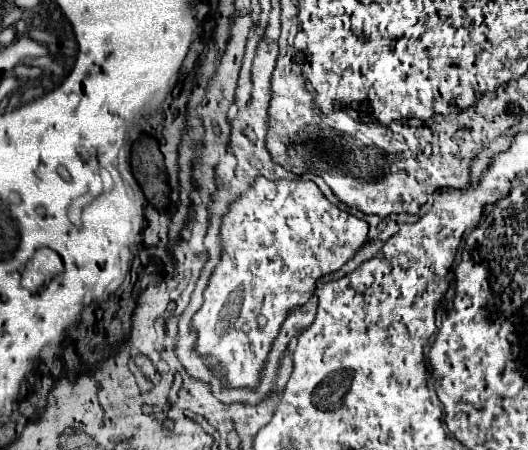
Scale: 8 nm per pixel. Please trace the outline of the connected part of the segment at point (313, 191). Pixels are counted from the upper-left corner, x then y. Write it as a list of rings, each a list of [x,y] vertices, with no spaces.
[[[256,177],[254,185],[250,189],[246,189],[242,195],[238,195],[230,205],[228,205],[228,215],[222,217],[222,225],[220,225],[220,247],[222,247],[222,255],[220,255],[220,263],[214,267],[212,277],[208,281],[208,287],[204,291],[204,303],[198,309],[198,313],[192,317],[192,329],[196,331],[196,353],[200,357],[206,359],[206,363],[210,367],[220,367],[220,375],[222,375],[222,385],[224,387],[234,387],[234,389],[256,389],[260,385],[260,377],[264,371],[264,365],[268,361],[268,353],[272,349],[274,339],[280,333],[280,327],[284,323],[284,319],[288,317],[288,313],[292,313],[298,307],[304,307],[310,297],[312,297],[312,289],[316,285],[316,281],[322,275],[330,275],[334,271],[338,271],[342,265],[346,265],[356,253],[358,249],[368,241],[368,223],[364,219],[358,219],[352,213],[346,213],[342,209],[338,209],[336,205],[332,205],[322,191],[318,189],[316,183],[312,181],[290,181],[290,179],[280,179],[280,181],[270,181],[266,177]]]

